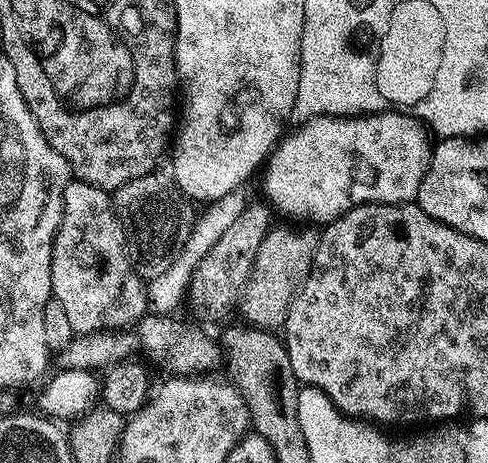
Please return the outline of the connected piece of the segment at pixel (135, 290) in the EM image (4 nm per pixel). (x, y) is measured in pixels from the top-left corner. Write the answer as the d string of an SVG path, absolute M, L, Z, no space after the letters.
M77 178L71 179L64 187L60 190L60 207L62 210L62 221L60 226L56 230L54 235L54 245L52 246L52 266L50 267L50 291L52 296L60 300L64 311L69 321L71 322L72 330L74 334L81 334L84 332L98 332L105 330L116 330L121 328L124 324L130 324L130 326L137 325L138 321L143 316L147 315L148 303L147 303L147 291L144 289L144 281L142 277L137 276L131 267L130 259L126 253L126 239L122 234L122 227L120 226L118 219L114 216L114 206L112 203L112 196L107 189L97 188L92 186L88 182L79 180Z

